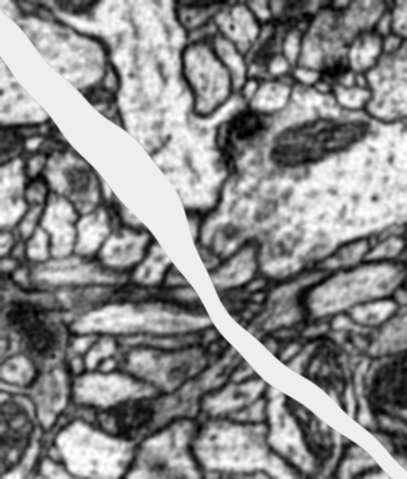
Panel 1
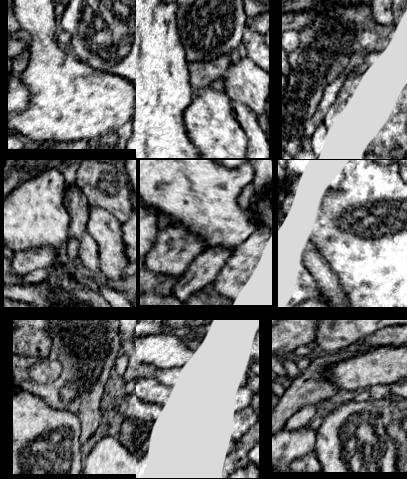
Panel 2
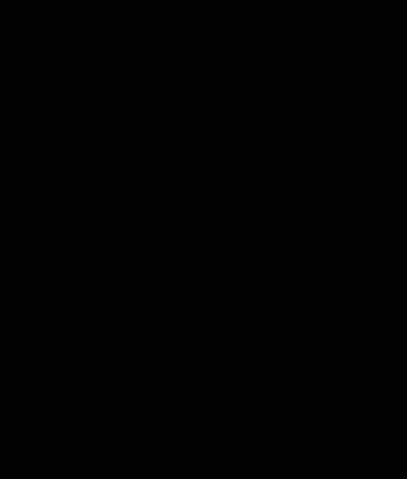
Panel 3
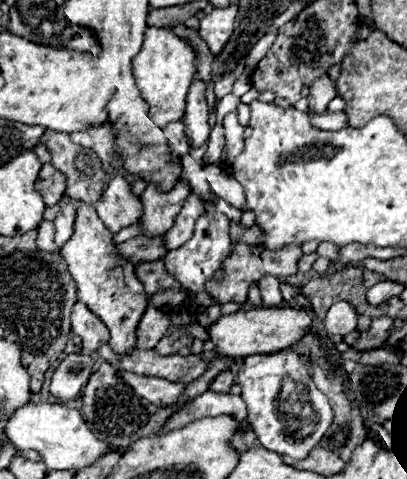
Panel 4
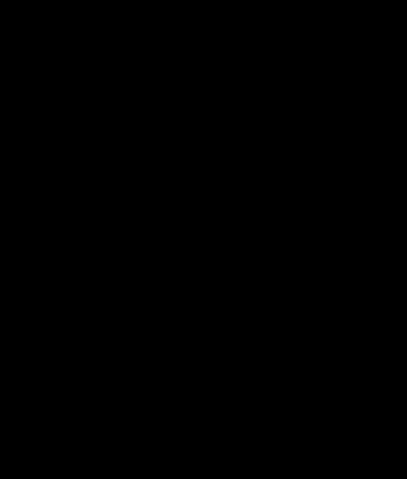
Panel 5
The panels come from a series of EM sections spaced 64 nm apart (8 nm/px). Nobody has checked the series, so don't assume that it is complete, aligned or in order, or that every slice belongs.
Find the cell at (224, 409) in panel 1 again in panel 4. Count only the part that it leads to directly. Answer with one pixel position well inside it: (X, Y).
(209, 404)

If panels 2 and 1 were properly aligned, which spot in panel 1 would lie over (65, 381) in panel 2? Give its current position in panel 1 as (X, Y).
(10, 358)

